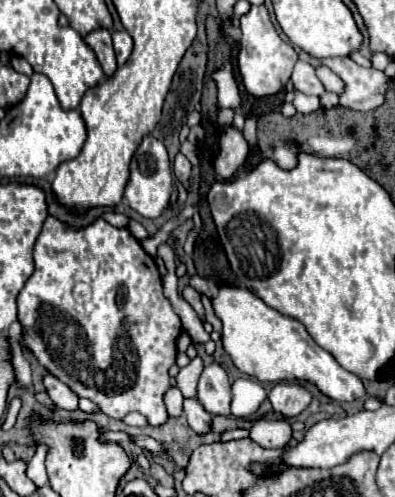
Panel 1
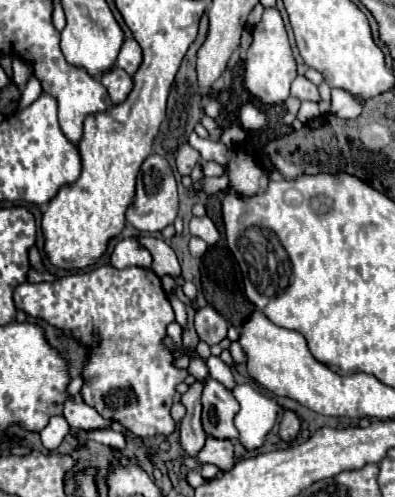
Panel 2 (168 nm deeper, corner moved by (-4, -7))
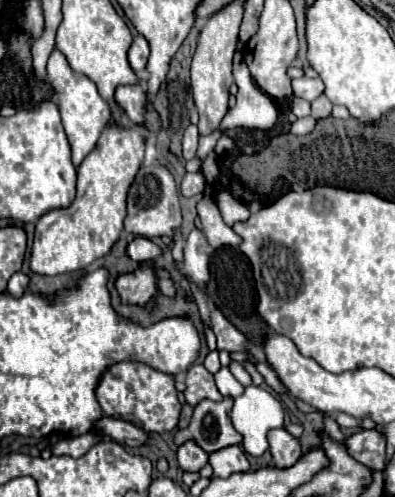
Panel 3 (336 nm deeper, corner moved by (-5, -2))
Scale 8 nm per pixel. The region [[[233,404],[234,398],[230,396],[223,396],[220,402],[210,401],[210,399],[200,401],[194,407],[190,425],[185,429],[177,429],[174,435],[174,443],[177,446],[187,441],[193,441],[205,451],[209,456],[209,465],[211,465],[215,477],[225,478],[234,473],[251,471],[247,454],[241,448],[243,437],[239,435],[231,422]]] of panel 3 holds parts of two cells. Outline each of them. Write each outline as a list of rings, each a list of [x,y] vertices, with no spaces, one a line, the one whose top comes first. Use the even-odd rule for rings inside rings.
[[[223,396],[220,402],[204,399],[195,405],[190,425],[177,429],[174,443],[179,446],[193,441],[210,456],[215,451],[233,445],[241,446],[242,435],[231,422],[231,408],[234,398]]]
[[[233,445],[215,451],[209,456],[209,465],[215,477],[230,477],[234,473],[251,471],[250,461],[241,446]]]

